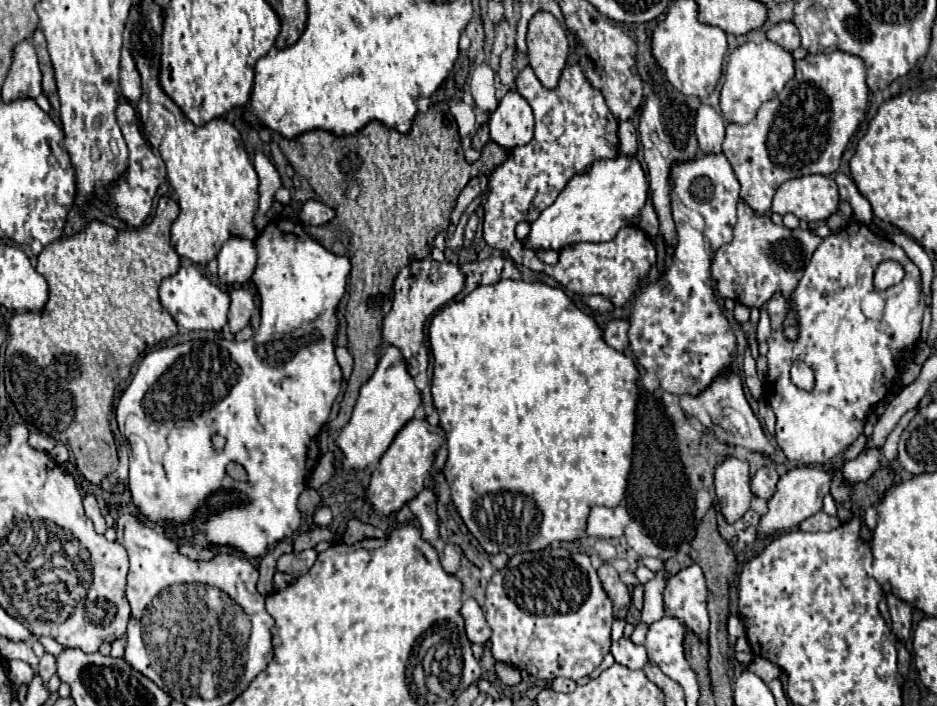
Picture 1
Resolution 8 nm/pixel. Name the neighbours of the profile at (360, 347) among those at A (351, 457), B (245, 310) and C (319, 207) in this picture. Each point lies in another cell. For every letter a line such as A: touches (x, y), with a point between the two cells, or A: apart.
A: touches (359, 390)
B: apart
C: touches (329, 207)

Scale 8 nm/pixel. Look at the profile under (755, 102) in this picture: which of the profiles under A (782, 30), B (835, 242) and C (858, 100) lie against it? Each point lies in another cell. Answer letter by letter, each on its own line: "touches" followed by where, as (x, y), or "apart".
A: touches (778, 44)
B: apart
C: touches (765, 101)

